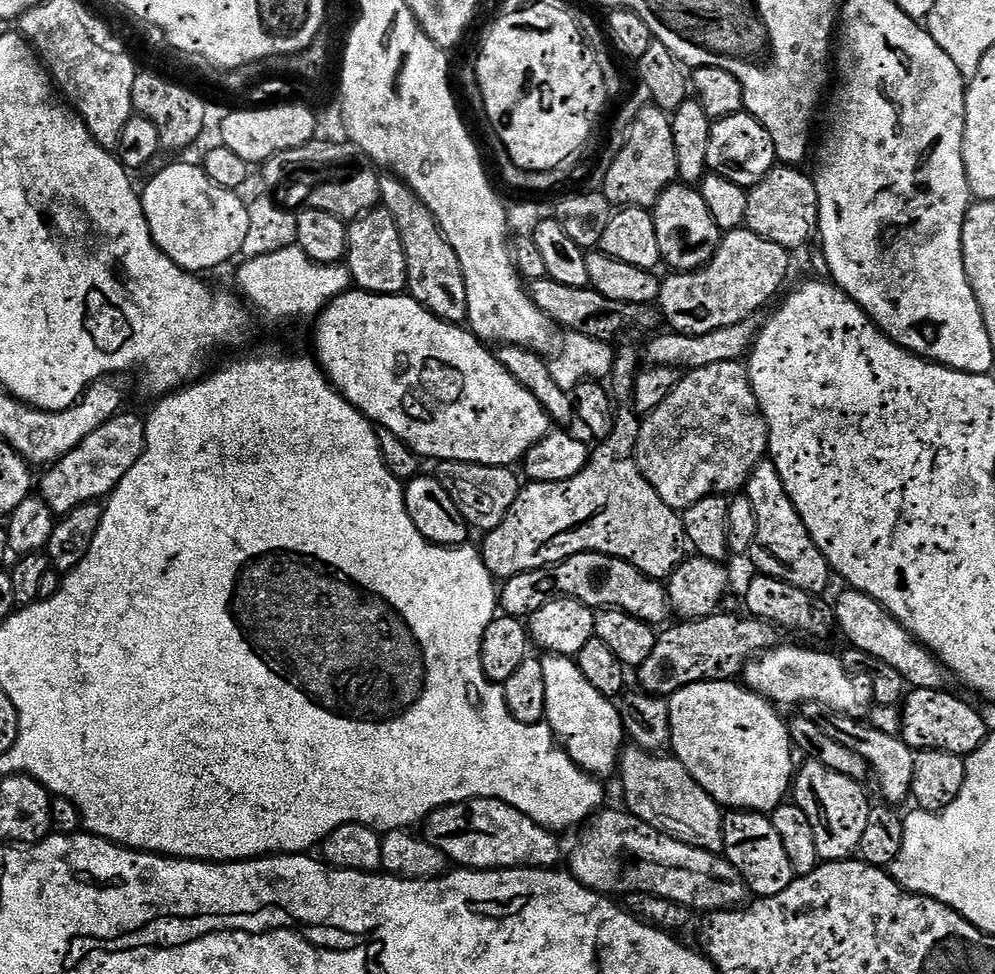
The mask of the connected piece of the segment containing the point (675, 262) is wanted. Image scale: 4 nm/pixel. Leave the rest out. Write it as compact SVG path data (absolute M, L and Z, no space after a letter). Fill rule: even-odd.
M677 182L662 194L662 198L658 198L651 213L654 230L658 234L660 258L665 265L669 264L669 269L697 272L711 263L712 255L720 248L722 233L706 206L703 191Z

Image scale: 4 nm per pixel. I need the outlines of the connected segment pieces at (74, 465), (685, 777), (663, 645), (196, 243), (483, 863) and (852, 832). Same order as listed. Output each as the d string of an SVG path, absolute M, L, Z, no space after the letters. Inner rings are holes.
M125 411L107 420L102 427L94 430L90 438L86 438L70 454L66 454L47 469L44 477L38 480L38 495L46 501L50 510L57 517L65 516L74 506L82 506L86 502L103 501L112 495L112 491L126 478L130 466L138 462L144 453L146 442L146 420L143 415ZM125 415L125 416L124 416Z
M635 746L625 747L618 765L618 777L624 787L627 811L642 822L678 838L695 848L717 854L724 851L724 818L721 805L682 766L672 754L647 752Z
M717 614L707 616L701 620L680 620L676 622L673 628L665 627L663 629L665 632L661 631L656 637L654 654L650 654L650 658L646 658L646 662L642 662L639 666L639 687L654 696L667 698L678 690L703 680L735 681L743 673L744 667L748 665L748 661L753 656L758 656L761 652L768 651L769 648L775 648L778 644L778 639L776 640L776 635L778 635L776 625L765 620L758 620L751 614L744 616Z
M199 163L168 164L145 188L142 188L144 213L150 226L150 234L157 248L173 260L179 268L193 274L205 274L211 268L220 268L227 260L241 255L243 242L250 232L249 205L243 200L240 192L222 190L222 186L214 186Z
M478 797L436 808L423 825L423 835L448 855L460 868L491 870L494 868L555 869L560 860L560 840L555 831L543 828L534 818L522 814L501 800Z
M809 759L807 763L801 768L799 765L795 773L794 802L806 810L806 818L810 818L810 826L814 826L814 838L818 842L821 861L855 857L860 851L862 834L866 834L866 822L873 810L873 805L868 804L868 796L864 793L865 785L861 781L846 778L846 774L830 770L814 759Z

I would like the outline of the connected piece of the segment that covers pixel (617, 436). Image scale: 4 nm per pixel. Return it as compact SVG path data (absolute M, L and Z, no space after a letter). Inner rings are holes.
M621 407L616 413L614 430L610 434L610 438L599 441L591 449L588 457L588 465L584 467L582 474L578 474L574 478L566 478L566 482L542 482L541 484L528 482L521 487L518 498L514 502L514 506L510 506L506 518L496 529L483 537L484 548L482 547L482 555L484 564L490 570L493 578L503 582L509 580L514 574L522 574L526 570L545 568L547 564L557 564L574 554L582 554L583 552L601 552L607 556L622 558L626 562L633 564L638 570L642 570L642 574L646 574L651 580L664 582L674 574L674 570L686 558L686 553L689 551L690 545L686 538L686 530L684 529L684 521L681 513L677 509L666 506L666 502L662 502L662 498L658 498L658 490L654 490L654 486L650 486L650 482L646 482L646 478L638 466L638 462L636 461L636 443L638 442L638 434L640 433L640 422L641 417L631 407Z

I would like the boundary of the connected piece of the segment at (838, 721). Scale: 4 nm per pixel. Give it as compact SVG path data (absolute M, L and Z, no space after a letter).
M810 702L803 705L802 714L818 725L834 742L842 742L842 746L850 746L868 764L869 769L880 779L880 792L885 796L887 803L892 806L900 806L904 799L908 800L912 795L912 779L914 778L914 766L917 753L900 736L882 734L874 725L864 720L855 720L849 716L843 716L838 710L830 710L830 706Z

